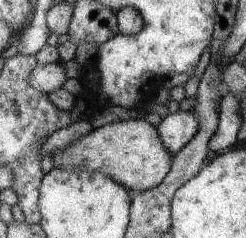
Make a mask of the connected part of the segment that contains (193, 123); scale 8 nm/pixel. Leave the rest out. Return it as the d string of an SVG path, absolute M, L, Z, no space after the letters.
M178 111L169 113L156 127L163 144L172 153L178 153L197 134L199 120L191 111Z

